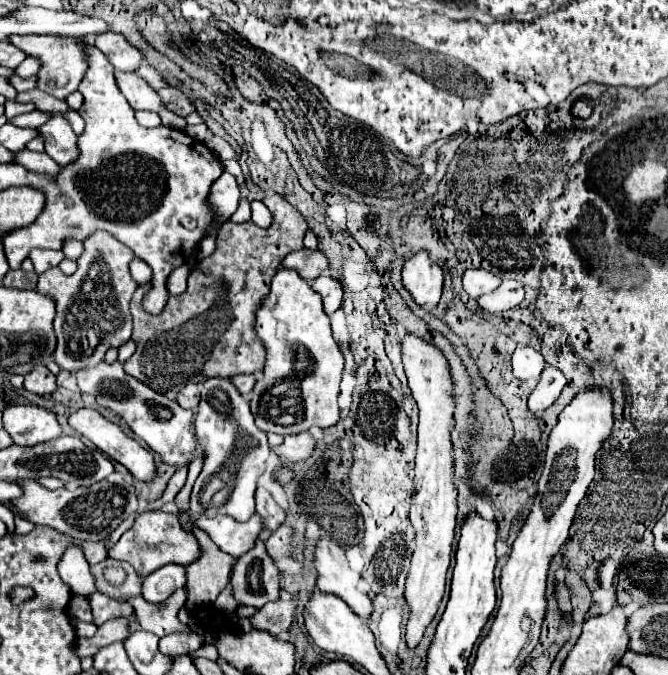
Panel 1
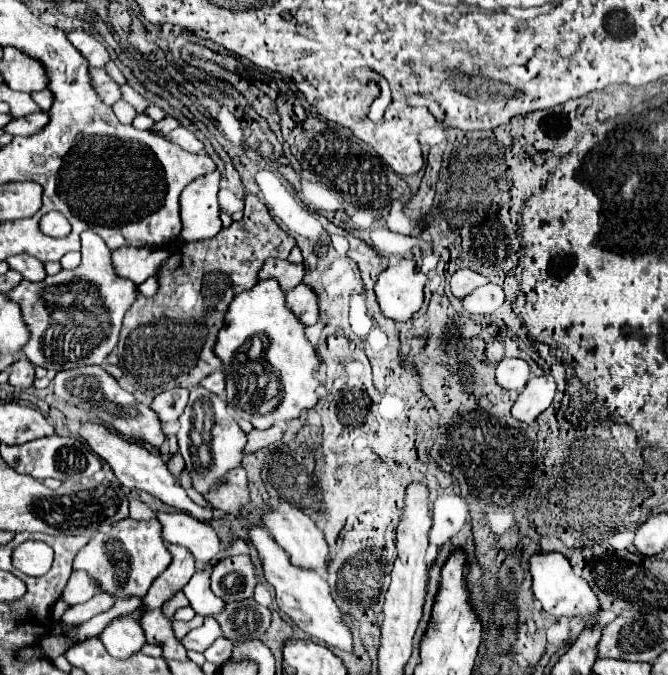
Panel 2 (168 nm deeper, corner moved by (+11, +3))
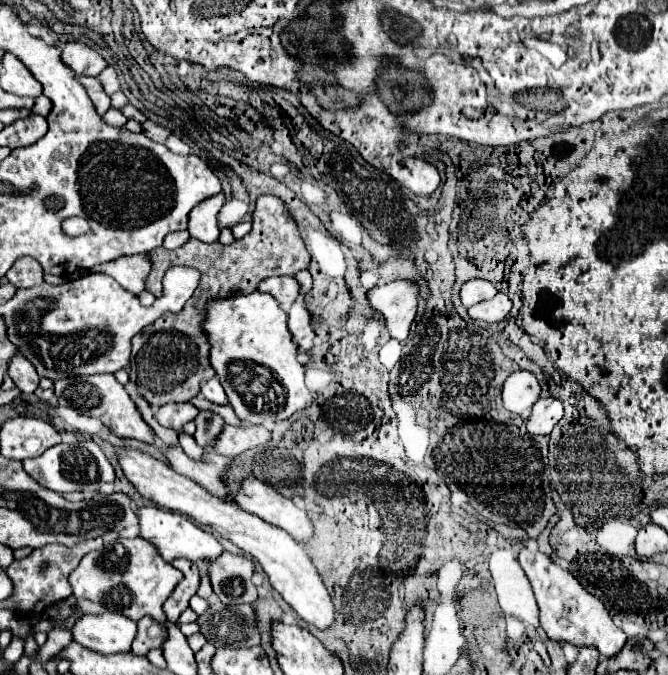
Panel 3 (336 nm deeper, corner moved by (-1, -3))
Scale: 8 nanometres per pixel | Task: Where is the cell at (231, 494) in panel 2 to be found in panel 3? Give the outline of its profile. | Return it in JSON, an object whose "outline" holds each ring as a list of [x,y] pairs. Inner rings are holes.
{"outline":[[[168,446],[162,452],[170,460],[170,464],[176,472],[192,478],[196,484],[206,488],[210,494],[214,494],[222,500],[228,498],[228,486],[224,480],[224,470],[230,468],[230,464],[232,464],[230,458],[216,454],[216,452],[206,452],[200,462],[194,462],[182,452],[180,446],[174,446],[174,448]]]}

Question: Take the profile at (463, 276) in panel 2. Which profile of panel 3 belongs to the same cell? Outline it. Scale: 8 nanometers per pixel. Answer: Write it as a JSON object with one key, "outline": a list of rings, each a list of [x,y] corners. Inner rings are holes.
{"outline":[[[468,280],[462,290],[460,290],[460,298],[462,298],[462,304],[466,308],[482,302],[482,300],[490,300],[496,296],[496,286],[488,280]]]}

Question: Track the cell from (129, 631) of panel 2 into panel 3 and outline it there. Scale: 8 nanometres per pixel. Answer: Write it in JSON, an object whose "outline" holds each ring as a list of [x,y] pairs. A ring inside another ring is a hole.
{"outline":[[[88,614],[76,622],[72,638],[84,648],[102,654],[120,654],[132,650],[136,630],[136,622],[130,622],[130,618],[124,618],[122,614]]]}

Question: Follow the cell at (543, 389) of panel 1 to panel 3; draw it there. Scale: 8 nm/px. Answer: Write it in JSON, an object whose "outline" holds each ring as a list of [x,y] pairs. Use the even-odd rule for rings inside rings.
{"outline":[[[552,396],[540,398],[534,404],[532,414],[528,418],[528,432],[530,434],[550,434],[562,416],[564,416],[562,400],[552,398]]]}

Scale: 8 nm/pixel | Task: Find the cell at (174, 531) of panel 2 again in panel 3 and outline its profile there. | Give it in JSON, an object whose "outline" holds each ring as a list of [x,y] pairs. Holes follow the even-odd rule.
{"outline":[[[146,506],[146,508],[138,508],[138,518],[140,518],[140,536],[146,538],[148,542],[152,542],[160,550],[160,556],[166,562],[170,563],[174,559],[185,558],[190,562],[198,563],[201,577],[202,574],[207,573],[207,560],[216,560],[224,552],[222,544],[216,540],[216,536],[212,532],[202,530],[186,515],[162,510],[158,506]]]}

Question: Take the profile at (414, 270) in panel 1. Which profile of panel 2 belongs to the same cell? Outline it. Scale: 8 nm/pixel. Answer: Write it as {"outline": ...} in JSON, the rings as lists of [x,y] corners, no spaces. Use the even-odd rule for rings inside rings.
{"outline":[[[402,258],[392,262],[374,284],[382,316],[394,320],[396,324],[406,322],[422,306],[424,282],[426,276],[418,274],[414,260]]]}

